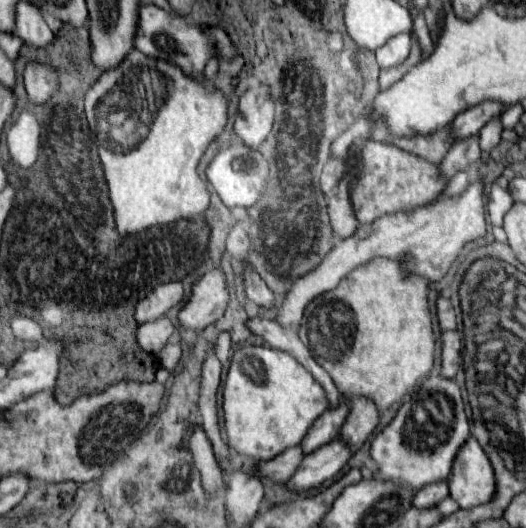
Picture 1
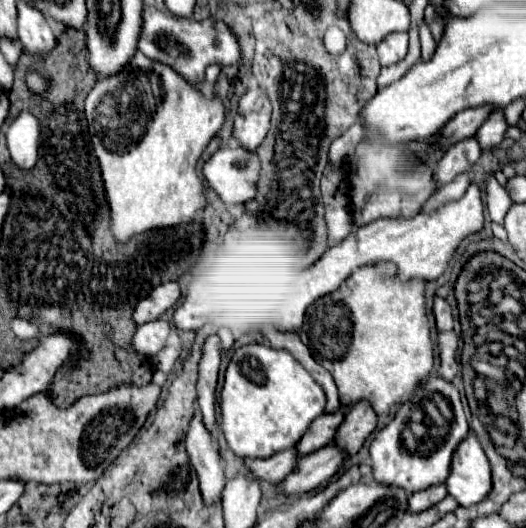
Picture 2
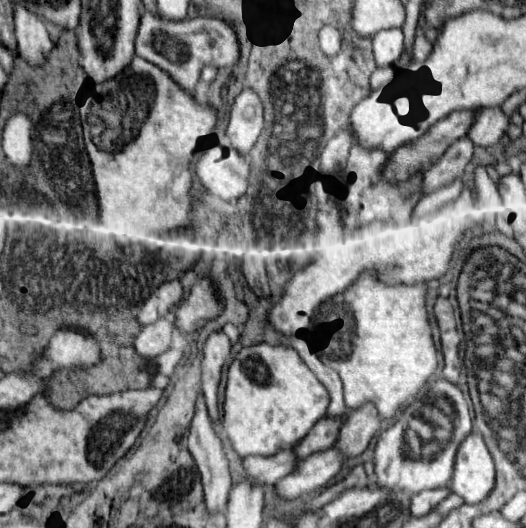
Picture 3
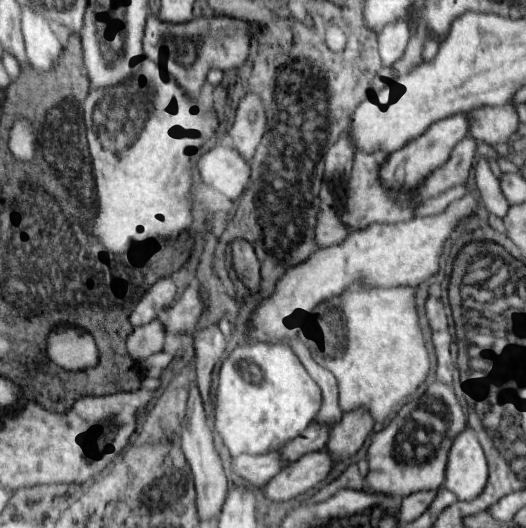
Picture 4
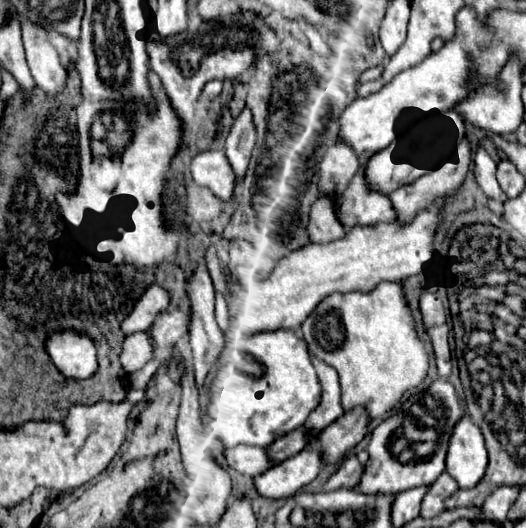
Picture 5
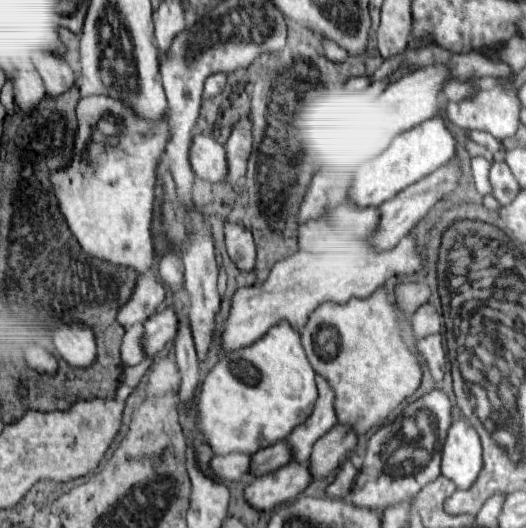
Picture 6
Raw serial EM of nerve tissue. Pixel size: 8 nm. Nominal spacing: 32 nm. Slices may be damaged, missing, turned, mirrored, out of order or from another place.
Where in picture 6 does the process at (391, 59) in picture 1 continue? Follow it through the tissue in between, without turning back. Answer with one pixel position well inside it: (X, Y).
(395, 24)

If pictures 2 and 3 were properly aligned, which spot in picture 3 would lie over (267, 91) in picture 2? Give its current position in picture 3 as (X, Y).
(262, 91)

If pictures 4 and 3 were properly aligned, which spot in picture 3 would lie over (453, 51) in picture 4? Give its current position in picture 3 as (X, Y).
(448, 51)

